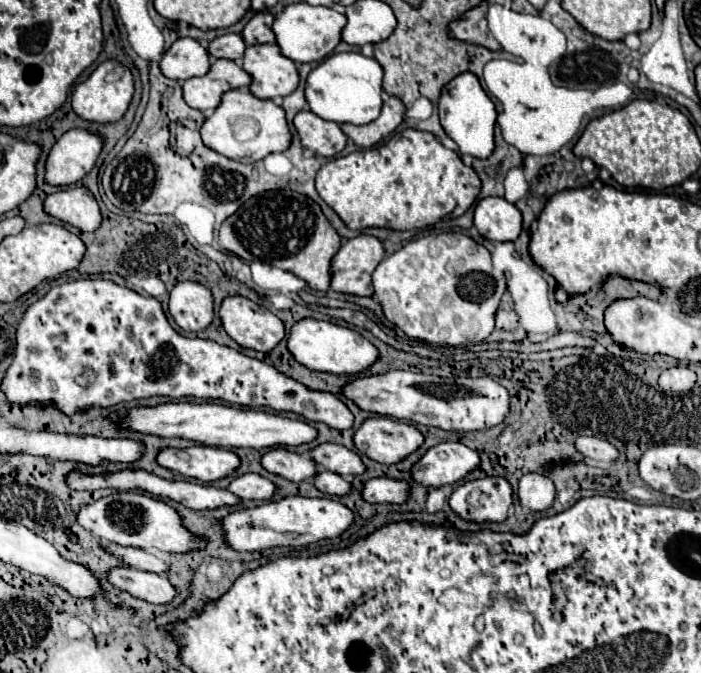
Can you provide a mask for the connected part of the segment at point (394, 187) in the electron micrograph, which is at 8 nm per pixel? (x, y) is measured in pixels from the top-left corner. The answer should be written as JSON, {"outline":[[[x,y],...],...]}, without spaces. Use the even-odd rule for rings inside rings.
{"outline":[[[419,129],[399,131],[379,147],[331,159],[319,169],[315,183],[321,199],[349,229],[387,227],[399,231],[463,215],[481,189],[473,167],[463,165],[455,151],[445,149],[431,133]]]}

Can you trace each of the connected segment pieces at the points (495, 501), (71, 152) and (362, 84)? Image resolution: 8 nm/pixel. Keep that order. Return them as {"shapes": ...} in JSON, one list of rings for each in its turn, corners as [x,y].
{"shapes":[[[[483,477],[459,485],[449,505],[467,521],[505,521],[509,505],[513,503],[513,489],[505,477]]],[[[71,129],[49,149],[45,161],[45,183],[53,187],[67,187],[83,179],[101,153],[101,137],[85,129]]],[[[335,53],[327,57],[323,63],[319,63],[305,81],[305,99],[309,109],[333,123],[351,123],[351,125],[367,125],[379,117],[379,109],[383,105],[381,101],[381,81],[383,81],[383,69],[381,65],[371,57],[363,57],[361,53]]]]}

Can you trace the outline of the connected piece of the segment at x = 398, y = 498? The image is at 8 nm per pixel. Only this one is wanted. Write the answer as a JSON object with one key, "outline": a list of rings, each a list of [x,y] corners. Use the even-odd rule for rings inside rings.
{"outline":[[[369,479],[363,485],[361,497],[367,503],[403,503],[409,497],[409,485],[395,479]]]}

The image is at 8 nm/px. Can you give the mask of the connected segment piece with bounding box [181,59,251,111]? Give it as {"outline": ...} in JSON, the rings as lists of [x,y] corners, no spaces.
{"outline":[[[215,59],[203,77],[191,77],[183,81],[181,87],[183,99],[189,107],[199,111],[213,111],[225,91],[249,87],[249,83],[251,77],[235,61]]]}

